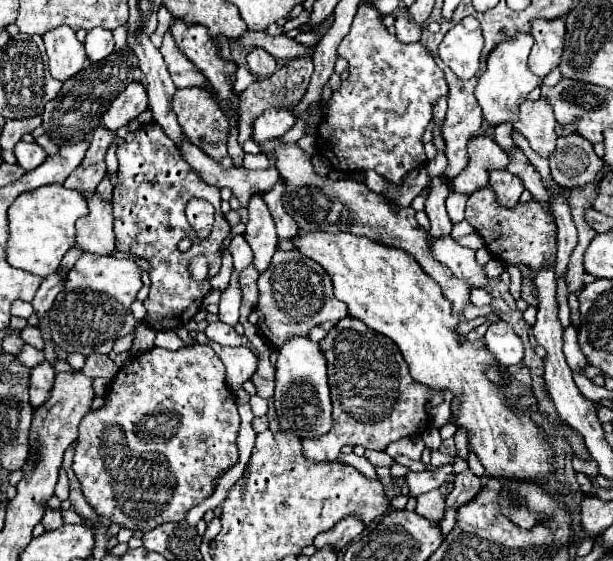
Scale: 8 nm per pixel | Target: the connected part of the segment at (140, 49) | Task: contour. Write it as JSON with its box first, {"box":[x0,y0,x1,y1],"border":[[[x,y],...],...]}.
{"box":[128,36,182,140],"border":[[[128,36],[128,46],[134,50],[140,62],[140,70],[146,76],[146,90],[150,98],[150,110],[154,112],[154,120],[164,128],[164,132],[174,140],[182,140],[180,124],[176,122],[174,110],[170,108],[170,100],[176,92],[176,86],[170,78],[170,72],[164,64],[160,50],[150,42],[148,36]]]}

